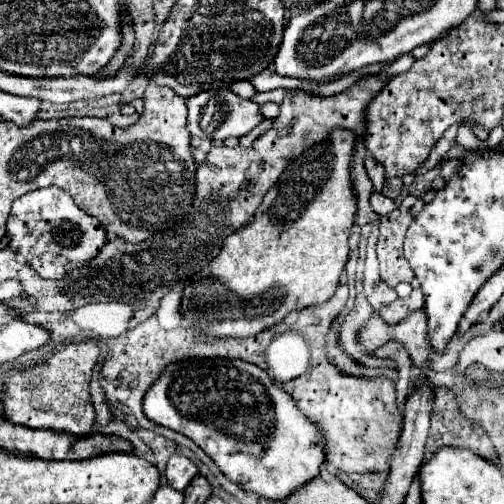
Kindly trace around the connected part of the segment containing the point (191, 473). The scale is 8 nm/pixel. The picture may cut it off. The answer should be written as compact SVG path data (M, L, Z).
M172 454L164 472L168 484L180 492L188 486L190 478L194 478L196 474L198 474L198 468L182 454Z

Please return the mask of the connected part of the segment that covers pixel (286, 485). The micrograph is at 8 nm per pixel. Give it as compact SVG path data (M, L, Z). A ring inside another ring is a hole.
M186 358L172 362L146 390L142 410L144 416L154 424L180 432L196 442L228 480L264 498L286 498L292 494L292 490L316 478L320 474L320 466L326 462L324 442L316 426L308 422L304 414L300 414L296 402L292 402L282 388L272 384L270 376L262 368L244 360Z

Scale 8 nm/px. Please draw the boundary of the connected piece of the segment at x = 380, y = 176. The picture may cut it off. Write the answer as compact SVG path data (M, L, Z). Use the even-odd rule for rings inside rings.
M368 156L366 158L366 172L368 172L368 176L370 176L372 184L374 184L374 190L382 190L382 184L386 180L384 166L380 162L376 162L372 156Z

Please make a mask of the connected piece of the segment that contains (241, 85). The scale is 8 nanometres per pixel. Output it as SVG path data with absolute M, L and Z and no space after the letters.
M238 80L238 82L232 82L232 84L228 86L228 90L232 90L234 94L238 94L238 96L242 96L242 98L252 98L252 96L256 94L254 86L252 86L248 80Z

